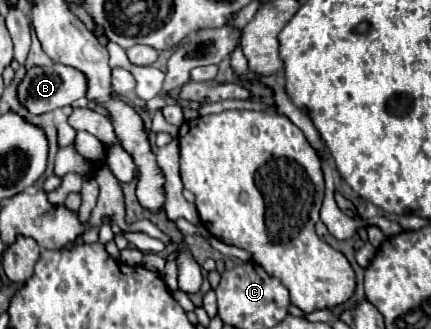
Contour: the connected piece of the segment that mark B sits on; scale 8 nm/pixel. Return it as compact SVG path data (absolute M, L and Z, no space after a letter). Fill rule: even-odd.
M53 63L49 67L35 65L21 79L21 83L17 87L17 99L29 113L43 115L43 113L49 113L53 109L71 105L73 101L85 97L85 91L87 91L87 79L81 71L67 67L67 65L61 65L61 63Z

